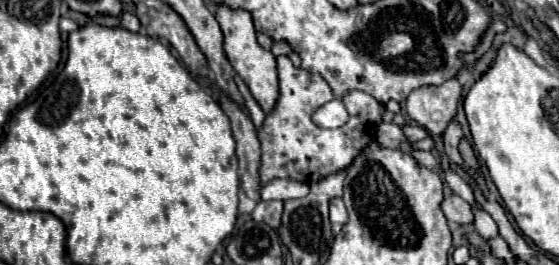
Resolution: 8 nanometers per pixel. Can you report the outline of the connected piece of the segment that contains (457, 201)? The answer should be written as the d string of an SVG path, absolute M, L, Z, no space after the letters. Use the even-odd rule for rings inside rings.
M450 192L448 196L444 196L442 204L440 204L444 216L450 220L450 222L456 222L456 224L472 224L474 216L472 216L472 210L470 210L470 204L464 202L458 194Z

